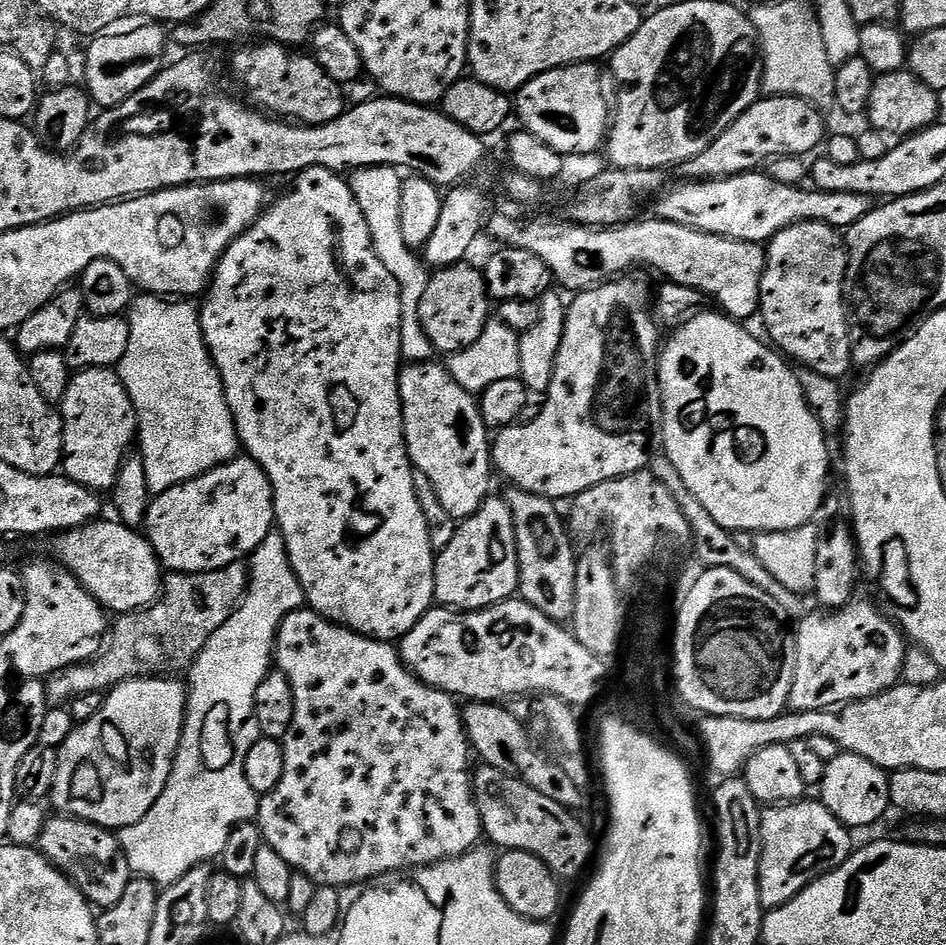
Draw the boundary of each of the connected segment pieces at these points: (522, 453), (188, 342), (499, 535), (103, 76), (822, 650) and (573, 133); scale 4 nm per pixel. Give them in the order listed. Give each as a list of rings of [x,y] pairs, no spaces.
[[[624,274],[619,278],[613,278],[603,284],[596,285],[595,288],[585,288],[584,291],[575,293],[571,297],[566,308],[564,318],[564,333],[562,334],[562,346],[558,350],[556,359],[556,372],[552,375],[552,381],[546,393],[544,405],[540,408],[540,413],[533,418],[529,424],[517,422],[510,428],[499,429],[495,433],[494,443],[491,445],[492,462],[497,473],[500,472],[509,481],[513,488],[520,488],[530,494],[547,496],[548,499],[563,502],[564,499],[575,498],[582,495],[586,490],[598,486],[607,480],[617,480],[620,476],[630,476],[641,470],[647,469],[652,460],[652,455],[658,452],[662,444],[662,433],[664,431],[664,403],[660,397],[660,354],[662,351],[662,331],[657,317],[648,313],[648,299],[653,299],[654,292],[648,289],[648,280],[644,274]]]
[[[140,294],[133,299],[126,313],[132,327],[130,346],[126,346],[126,354],[120,359],[118,375],[136,407],[138,452],[144,458],[146,482],[153,494],[206,475],[218,465],[235,460],[242,448],[220,371],[204,341],[200,313],[197,305],[192,304],[195,303],[180,298]]]
[[[489,498],[468,520],[457,527],[450,546],[441,550],[436,558],[437,605],[478,612],[513,599],[520,586],[520,571],[516,557],[516,531],[510,506],[502,498]]]
[[[144,22],[141,28],[136,28],[133,32],[120,32],[117,36],[113,34],[100,34],[91,41],[88,53],[84,56],[84,80],[87,91],[90,93],[90,100],[93,105],[101,109],[111,110],[127,102],[138,90],[146,87],[155,76],[165,67],[166,59],[164,55],[170,49],[170,36],[167,31],[163,32],[161,25],[156,22]]]
[[[853,599],[851,604],[847,604],[845,608],[839,610],[828,610],[824,616],[808,616],[800,624],[800,629],[795,629],[796,637],[796,669],[794,670],[794,686],[790,690],[790,698],[788,699],[791,711],[801,712],[802,710],[818,710],[819,708],[835,708],[845,704],[851,704],[854,700],[865,700],[871,696],[877,696],[887,690],[887,688],[895,688],[901,683],[904,675],[904,659],[908,654],[910,647],[909,641],[906,639],[903,631],[898,627],[895,619],[883,616],[874,605],[868,600]]]
[[[595,63],[571,64],[565,68],[555,68],[538,74],[530,82],[521,86],[514,96],[514,112],[522,123],[523,131],[534,134],[546,146],[558,150],[564,157],[588,156],[605,147],[606,137],[610,131],[610,100],[604,97],[604,84],[600,81],[600,72]]]

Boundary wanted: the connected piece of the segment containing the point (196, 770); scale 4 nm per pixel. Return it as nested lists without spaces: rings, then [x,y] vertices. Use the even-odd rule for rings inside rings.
[[[279,534],[267,536],[262,542],[262,546],[258,546],[258,550],[252,553],[250,557],[249,583],[246,597],[241,601],[241,605],[236,609],[236,613],[207,640],[207,644],[202,651],[200,651],[199,657],[189,668],[188,712],[184,715],[184,733],[182,734],[180,745],[176,751],[176,760],[172,764],[172,774],[167,780],[163,794],[158,798],[158,802],[154,802],[154,806],[137,824],[131,824],[130,826],[119,829],[120,845],[126,854],[128,865],[131,866],[131,870],[135,875],[154,881],[159,887],[168,887],[182,875],[188,873],[190,869],[196,868],[200,864],[219,859],[222,846],[226,846],[226,838],[230,838],[233,830],[235,830],[239,824],[247,824],[257,819],[260,811],[260,796],[259,793],[254,791],[253,787],[250,786],[250,782],[247,781],[246,770],[244,769],[246,766],[246,754],[250,754],[250,746],[254,746],[254,742],[261,739],[258,718],[256,717],[257,690],[271,669],[274,660],[276,636],[280,630],[281,622],[283,622],[290,613],[299,611],[305,605],[305,602],[304,591],[298,582],[298,578],[294,574],[292,563],[288,561],[288,547],[284,545],[283,536]]]

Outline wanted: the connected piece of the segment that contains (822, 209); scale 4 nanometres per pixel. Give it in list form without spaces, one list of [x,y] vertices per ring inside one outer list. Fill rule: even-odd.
[[[764,170],[743,172],[737,176],[727,176],[724,180],[689,180],[679,183],[672,189],[669,187],[659,197],[661,200],[657,202],[655,212],[659,219],[706,234],[759,245],[771,240],[782,230],[802,222],[822,222],[837,230],[847,230],[854,226],[854,222],[862,222],[862,218],[866,218],[866,214],[870,214],[874,207],[873,197],[830,194],[817,192],[808,186],[774,182],[774,178],[770,178]]]

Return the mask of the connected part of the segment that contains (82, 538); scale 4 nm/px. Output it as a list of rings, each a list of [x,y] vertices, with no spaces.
[[[111,519],[93,520],[91,524],[59,533],[55,537],[55,559],[75,574],[80,584],[109,613],[143,612],[160,599],[166,583],[165,573],[147,535],[127,528],[119,519]]]

